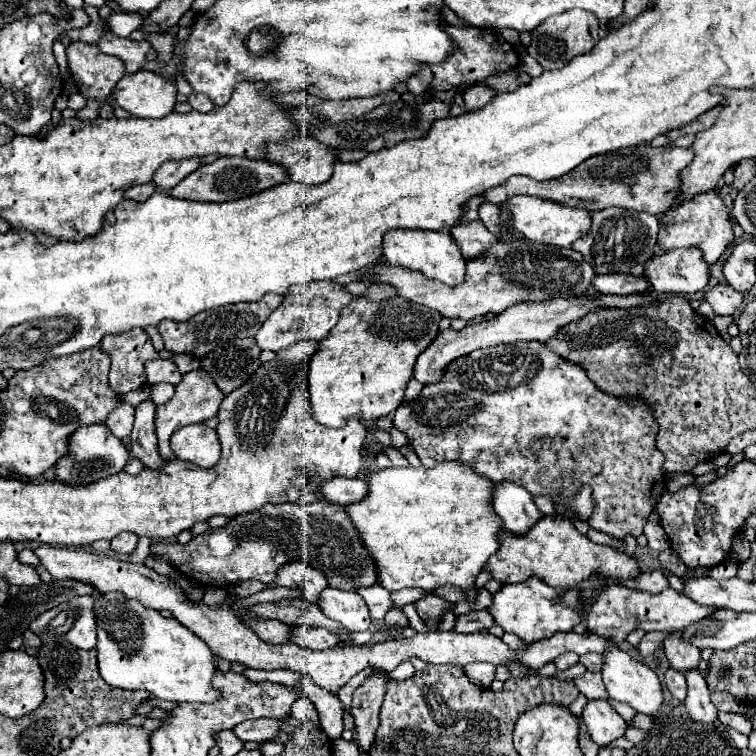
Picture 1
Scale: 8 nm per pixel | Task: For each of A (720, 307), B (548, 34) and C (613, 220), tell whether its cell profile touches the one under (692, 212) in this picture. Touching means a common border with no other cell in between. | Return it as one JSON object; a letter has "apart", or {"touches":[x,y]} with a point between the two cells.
{"A":"apart","B":"apart","C":{"touches":[659,229]}}

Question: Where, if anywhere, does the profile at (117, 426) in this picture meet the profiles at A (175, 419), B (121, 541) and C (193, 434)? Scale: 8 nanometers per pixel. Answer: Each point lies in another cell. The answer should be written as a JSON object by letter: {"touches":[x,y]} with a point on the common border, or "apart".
{"A":"apart","B":"apart","C":"apart"}

